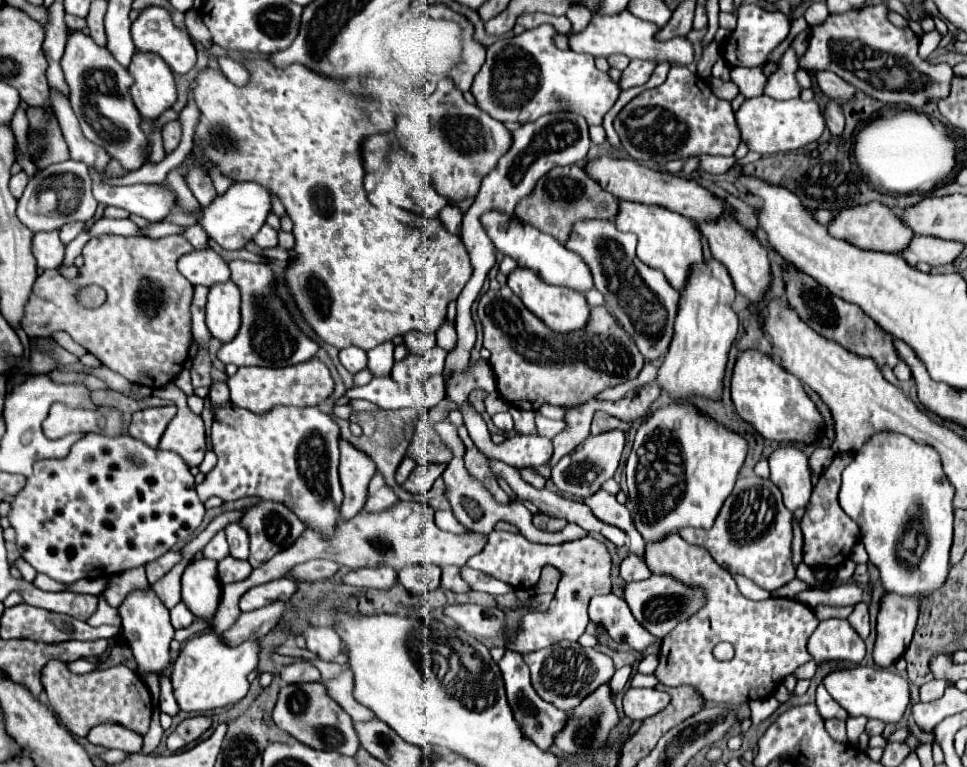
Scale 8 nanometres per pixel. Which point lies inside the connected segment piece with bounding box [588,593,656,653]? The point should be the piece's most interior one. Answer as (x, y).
(613, 613)

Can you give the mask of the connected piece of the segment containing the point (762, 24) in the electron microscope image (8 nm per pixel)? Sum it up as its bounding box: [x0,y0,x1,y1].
[720,5,790,67]

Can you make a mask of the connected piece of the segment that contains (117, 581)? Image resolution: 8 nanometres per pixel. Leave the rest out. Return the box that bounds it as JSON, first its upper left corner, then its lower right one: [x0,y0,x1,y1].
[102,571,148,607]

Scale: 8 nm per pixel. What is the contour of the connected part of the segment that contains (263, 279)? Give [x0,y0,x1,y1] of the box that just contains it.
[218,261,320,367]

